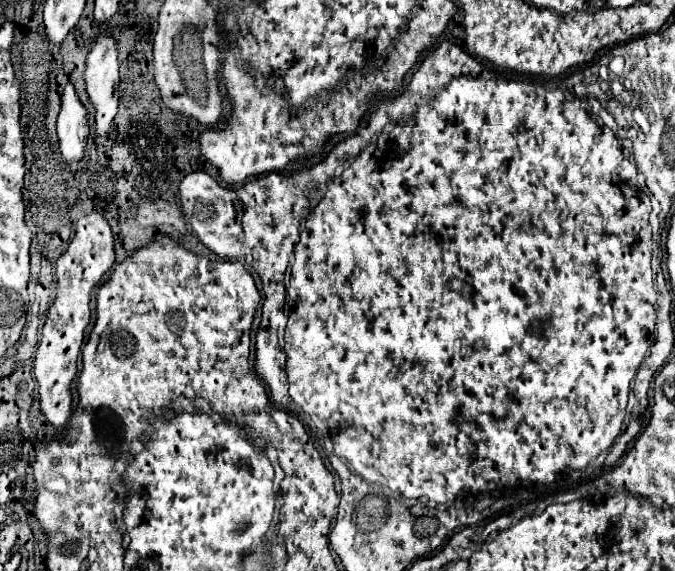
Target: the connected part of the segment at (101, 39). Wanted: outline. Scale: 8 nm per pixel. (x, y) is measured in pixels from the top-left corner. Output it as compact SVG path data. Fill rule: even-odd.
M99 32L97 34L97 40L91 48L91 52L87 54L87 62L85 62L85 72L83 72L83 78L85 78L85 90L87 90L87 96L95 108L95 134L101 136L109 130L115 114L117 114L117 102L119 102L119 96L115 94L117 92L117 86L119 86L119 62L117 62L117 44L115 40L111 38L109 32Z

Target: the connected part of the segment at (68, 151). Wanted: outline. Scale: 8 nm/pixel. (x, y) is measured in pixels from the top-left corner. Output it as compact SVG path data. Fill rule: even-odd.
M67 84L61 100L61 112L57 118L59 154L67 164L79 162L83 158L87 136L89 136L87 110L81 104L73 84Z

